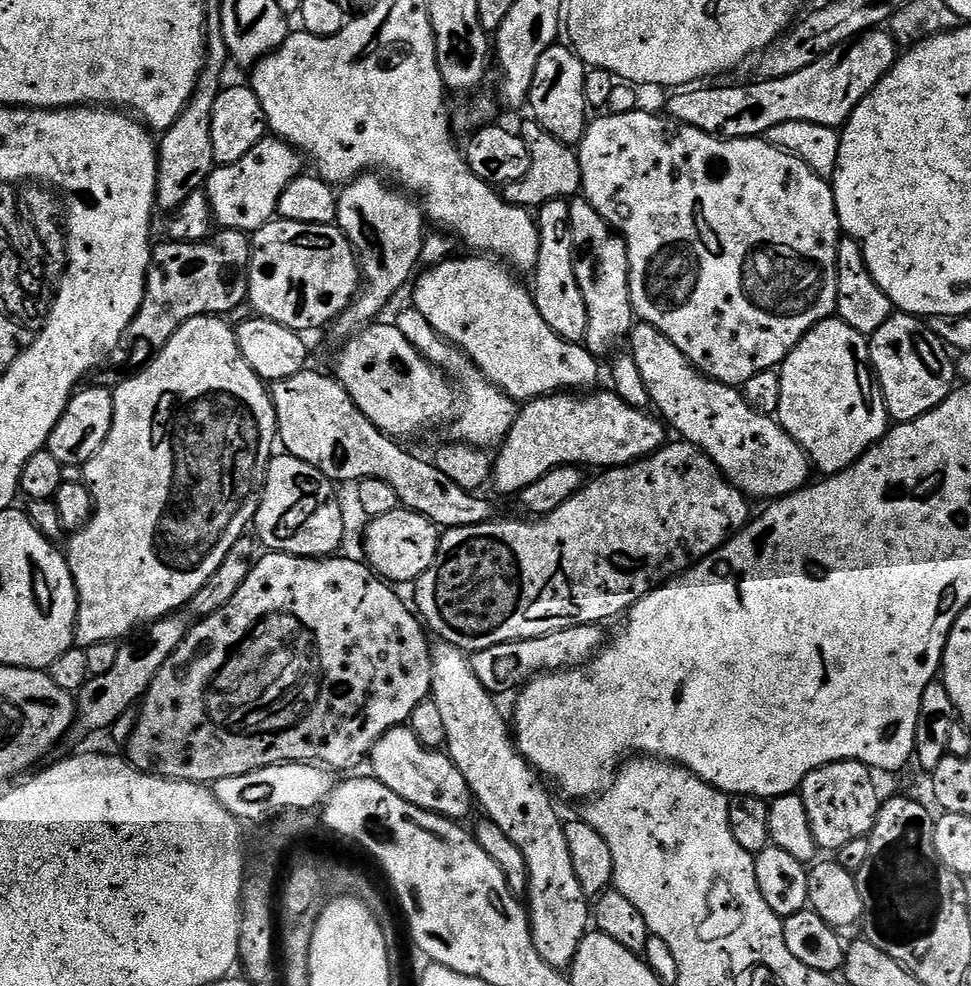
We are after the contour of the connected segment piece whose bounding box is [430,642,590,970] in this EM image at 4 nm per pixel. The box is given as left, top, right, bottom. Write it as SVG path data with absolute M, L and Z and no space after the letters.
M436 642L431 645L432 650L432 695L431 699L438 706L438 711L442 713L442 726L446 726L446 738L444 739L446 745L446 755L452 759L458 766L458 770L462 774L462 778L466 778L466 782L472 787L472 795L475 803L484 807L484 812L491 823L499 826L512 841L515 842L522 850L524 861L528 867L528 891L526 893L526 911L528 914L528 921L532 924L532 937L534 938L534 946L538 946L538 954L542 954L542 958L552 968L561 970L567 969L571 965L572 960L576 957L578 946L582 942L582 938L589 931L590 928L590 900L584 895L582 886L578 882L578 874L574 870L574 862L572 861L572 854L570 846L568 845L568 834L565 825L560 825L560 816L556 813L556 808L552 805L552 800L548 797L548 792L544 789L545 781L542 779L539 772L528 763L528 759L520 754L520 749L516 746L513 729L504 721L502 713L496 709L497 697L486 690L486 686L482 686L482 682L478 682L478 674L474 674L472 669L472 661L460 648L455 648L453 644L446 644L443 642Z

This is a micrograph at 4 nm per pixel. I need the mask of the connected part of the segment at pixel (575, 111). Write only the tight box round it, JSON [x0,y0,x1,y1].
[527,43,590,146]

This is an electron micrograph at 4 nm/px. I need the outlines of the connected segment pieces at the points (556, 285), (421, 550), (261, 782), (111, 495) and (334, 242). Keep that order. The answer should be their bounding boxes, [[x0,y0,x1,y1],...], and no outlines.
[[534,200,588,344],[363,506,442,586],[214,762,338,822],[66,314,278,646],[247,218,362,334]]

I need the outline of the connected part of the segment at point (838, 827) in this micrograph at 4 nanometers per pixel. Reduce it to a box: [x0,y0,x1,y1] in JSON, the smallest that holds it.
[798,760,882,850]

